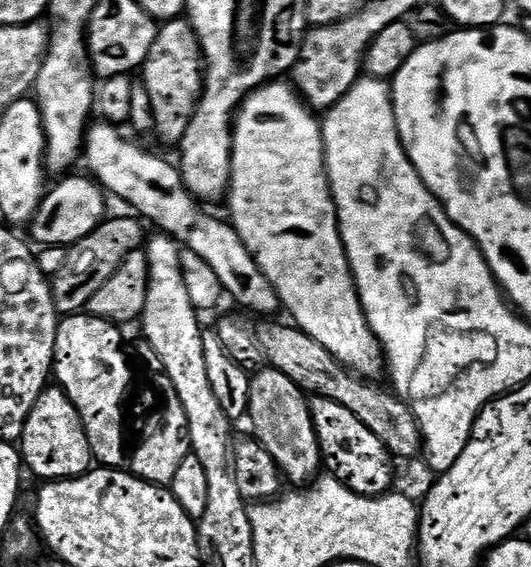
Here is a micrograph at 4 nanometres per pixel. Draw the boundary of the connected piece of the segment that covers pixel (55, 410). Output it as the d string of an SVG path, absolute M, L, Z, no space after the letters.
M46 387L35 399L31 415L27 415L23 435L19 442L19 452L24 464L45 481L65 481L68 477L81 477L94 468L95 462L87 431L75 403L60 387Z

